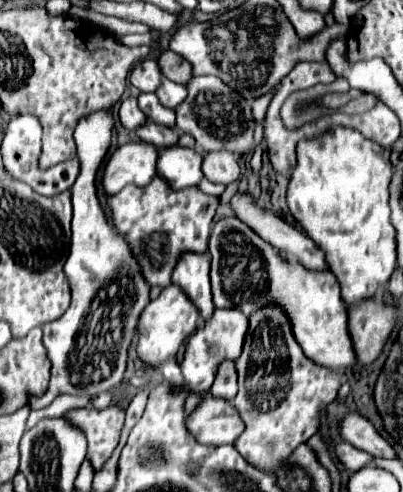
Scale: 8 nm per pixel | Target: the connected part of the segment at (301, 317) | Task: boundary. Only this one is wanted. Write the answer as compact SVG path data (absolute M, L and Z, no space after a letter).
M220 217L210 233L210 281L212 281L212 295L214 305L218 309L240 309L248 317L264 307L280 307L292 325L292 333L302 347L302 351L318 365L340 369L350 367L356 363L352 341L346 329L346 305L340 299L340 285L330 269L312 271L306 269L302 263L292 263L284 259L270 243L258 237L246 223L238 217Z

